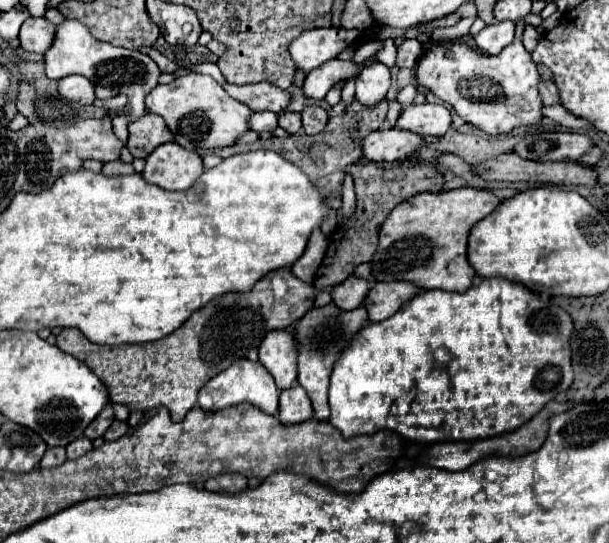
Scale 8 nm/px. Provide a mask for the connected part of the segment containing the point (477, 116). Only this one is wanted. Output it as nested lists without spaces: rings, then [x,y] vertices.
[[[524,19],[515,25],[514,42],[500,54],[486,56],[460,42],[432,42],[416,64],[416,82],[448,102],[456,114],[486,134],[504,134],[516,126],[538,124],[542,118],[542,98],[538,94],[540,74],[522,46]]]

